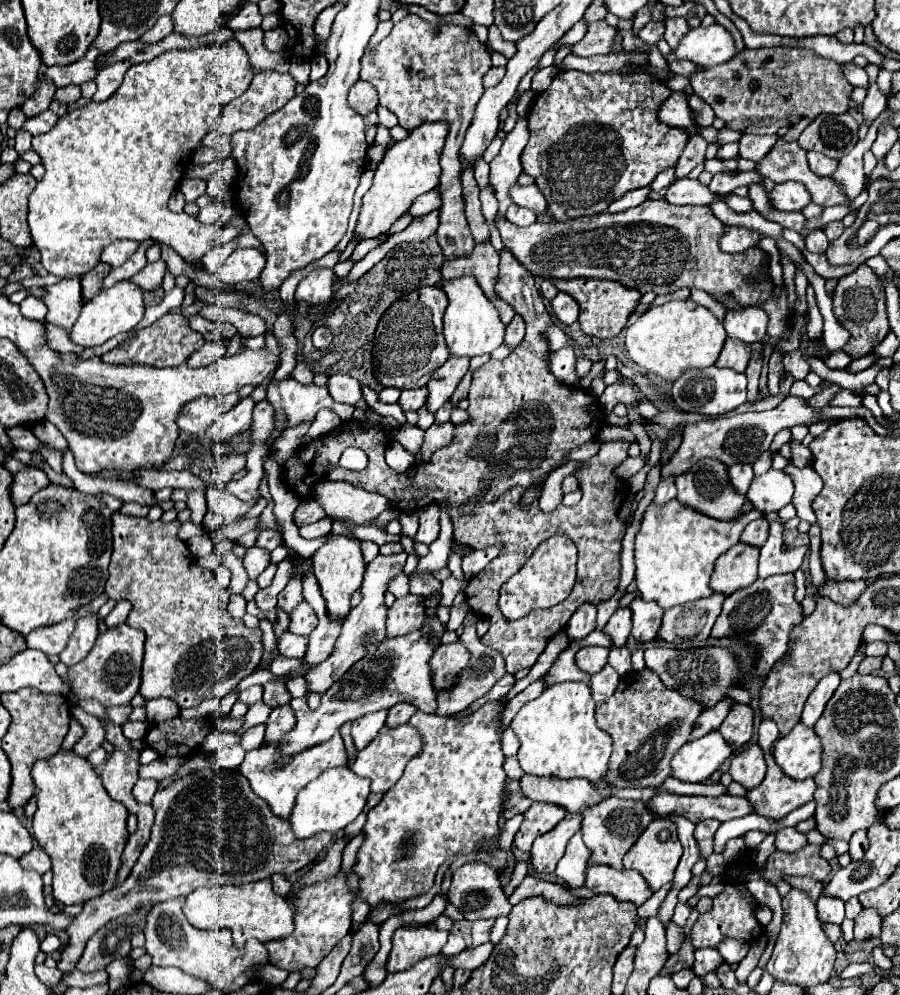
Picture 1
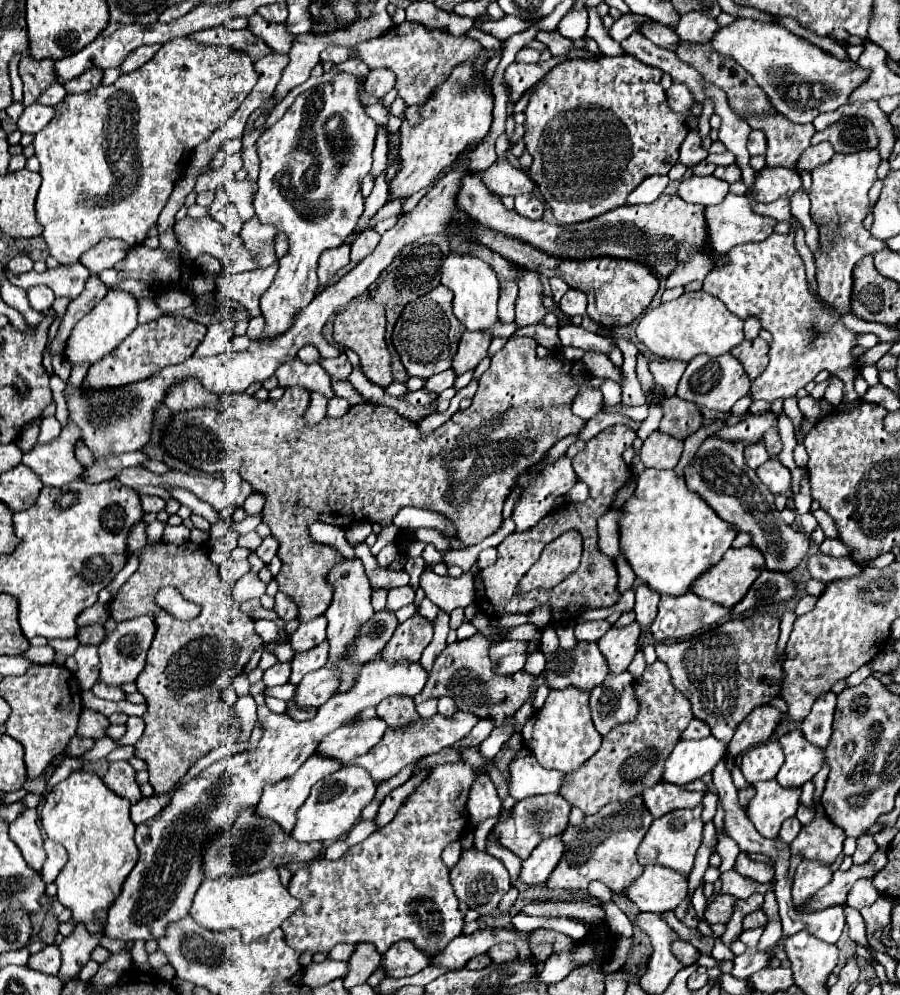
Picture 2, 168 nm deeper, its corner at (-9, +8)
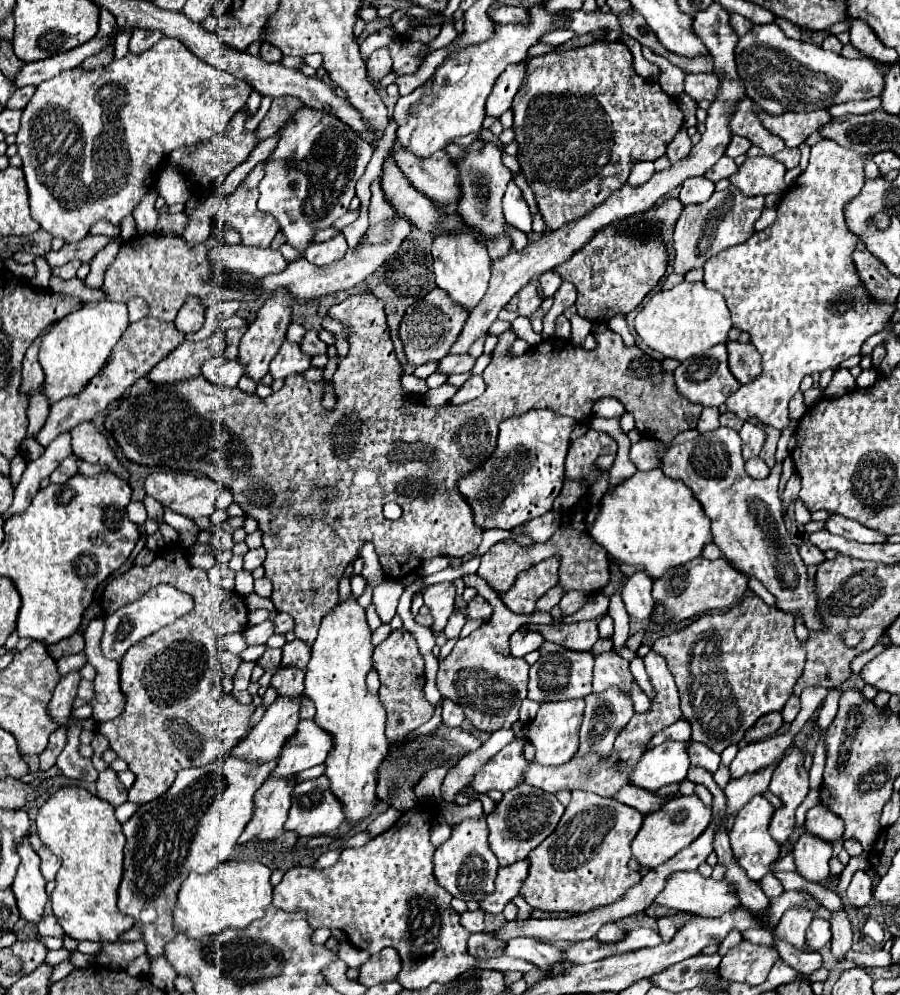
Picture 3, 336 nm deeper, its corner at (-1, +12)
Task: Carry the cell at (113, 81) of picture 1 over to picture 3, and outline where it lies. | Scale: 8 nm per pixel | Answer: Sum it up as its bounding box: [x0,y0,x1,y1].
[129,30,163,54]

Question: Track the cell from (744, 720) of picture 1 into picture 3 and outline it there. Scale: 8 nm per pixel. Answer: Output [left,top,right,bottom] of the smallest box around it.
[745,712,783,742]

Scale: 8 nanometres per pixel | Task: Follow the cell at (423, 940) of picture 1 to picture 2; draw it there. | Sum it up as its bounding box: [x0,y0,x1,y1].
[383,940,429,978]

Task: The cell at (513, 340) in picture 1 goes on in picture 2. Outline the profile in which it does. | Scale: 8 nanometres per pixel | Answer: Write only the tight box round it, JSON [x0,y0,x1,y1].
[515,270,547,328]

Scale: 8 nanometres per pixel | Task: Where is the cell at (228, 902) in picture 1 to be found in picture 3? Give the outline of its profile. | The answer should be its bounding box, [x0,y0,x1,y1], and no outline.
[173,862,273,938]

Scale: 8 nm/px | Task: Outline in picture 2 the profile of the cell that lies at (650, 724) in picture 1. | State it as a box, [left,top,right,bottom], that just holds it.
[559,660,693,814]

